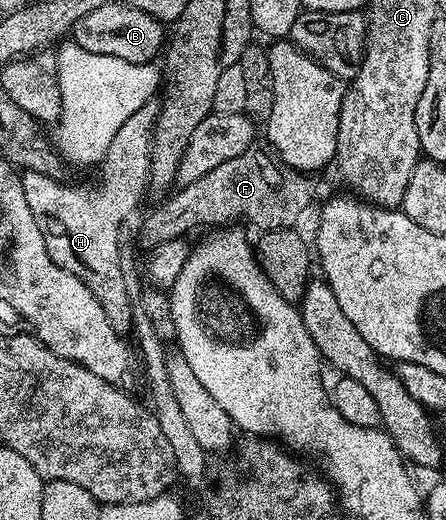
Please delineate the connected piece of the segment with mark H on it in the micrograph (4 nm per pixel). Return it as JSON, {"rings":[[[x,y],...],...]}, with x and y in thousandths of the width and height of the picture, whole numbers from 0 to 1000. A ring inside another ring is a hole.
{"rings":[[[334,194],[327,202],[318,202],[318,210],[309,210],[298,221],[274,240],[274,248],[265,248],[265,256],[256,256],[256,265],[247,271],[247,287],[238,287],[238,294],[224,306],[220,327],[224,338],[209,352],[179,352],[173,360],[159,360],[150,348],[137,348],[121,340],[96,338],[94,333],[56,329],[45,337],[49,348],[49,371],[58,371],[58,394],[67,394],[67,410],[76,410],[76,427],[85,431],[85,440],[94,440],[94,456],[103,463],[103,479],[112,487],[112,494],[121,502],[121,510],[130,510],[139,517],[148,517],[148,525],[166,525],[166,533],[175,533],[175,540],[184,540],[193,548],[193,556],[202,556],[202,563],[211,563],[211,571],[220,571],[220,587],[229,587],[229,594],[238,594],[238,610],[247,617],[247,625],[256,625],[256,633],[271,640],[287,640],[296,629],[296,594],[300,602],[300,575],[287,569],[287,544],[278,538],[278,513],[269,508],[269,427],[303,402],[321,379],[323,367],[334,365],[332,335],[336,333],[336,294],[341,292],[341,250],[350,246],[350,227],[359,215],[359,198]]]}

